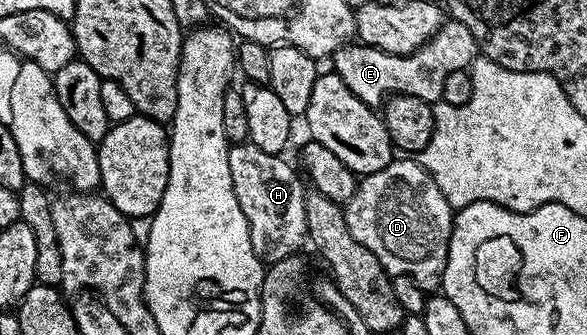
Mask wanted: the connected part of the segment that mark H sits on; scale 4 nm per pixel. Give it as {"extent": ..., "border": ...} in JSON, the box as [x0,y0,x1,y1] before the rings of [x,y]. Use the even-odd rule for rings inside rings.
{"extent":[227,142,308,264],"border":[[[237,142],[227,152],[227,174],[233,176],[233,192],[235,193],[235,205],[245,212],[245,220],[249,224],[249,240],[251,247],[260,263],[270,264],[280,262],[286,258],[298,255],[303,242],[308,241],[307,221],[305,220],[305,200],[307,194],[303,186],[305,182],[297,173],[296,167],[286,162],[286,157],[261,152],[261,148],[254,146],[252,142]]]}

